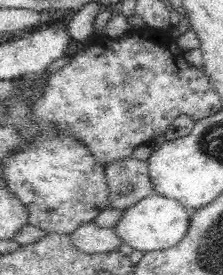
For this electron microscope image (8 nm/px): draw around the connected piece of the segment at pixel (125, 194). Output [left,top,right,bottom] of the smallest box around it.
[104,156,156,210]

